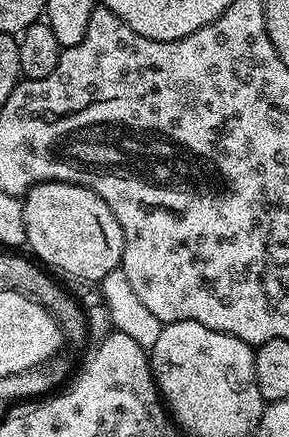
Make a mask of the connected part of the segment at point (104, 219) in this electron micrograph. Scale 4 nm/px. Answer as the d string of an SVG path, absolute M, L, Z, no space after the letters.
M42 181L27 190L22 202L26 248L31 248L30 252L44 266L60 269L67 277L79 277L92 283L102 282L109 271L122 266L123 232L113 211L109 211L92 189L64 181Z

